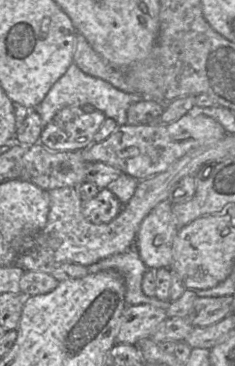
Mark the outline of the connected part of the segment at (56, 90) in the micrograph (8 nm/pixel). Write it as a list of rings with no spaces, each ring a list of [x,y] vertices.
[[[71,64],[67,71],[51,87],[43,101],[35,108],[43,125],[49,123],[57,112],[69,106],[91,105],[95,110],[99,110],[108,119],[112,119],[118,125],[127,124],[128,108],[142,97],[139,94],[132,94],[121,91],[111,85],[109,82],[100,78],[91,76],[81,71],[77,65]]]

